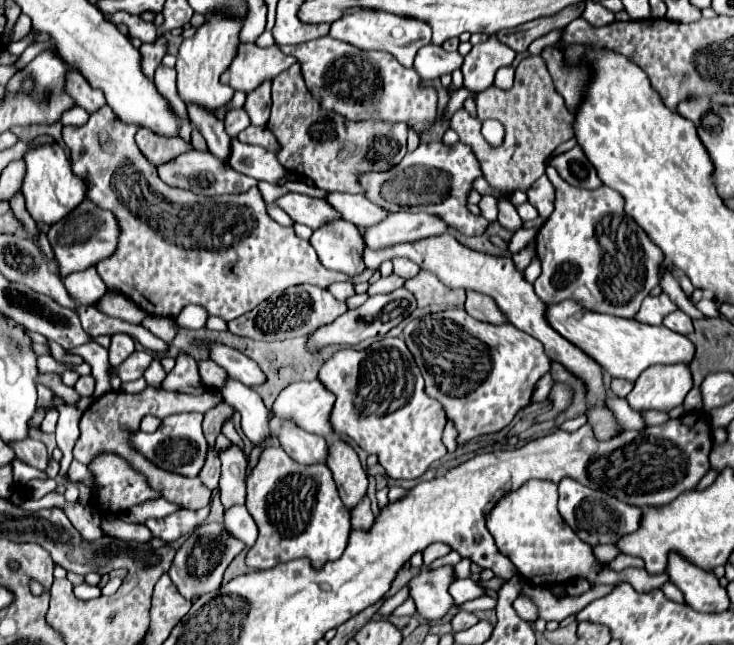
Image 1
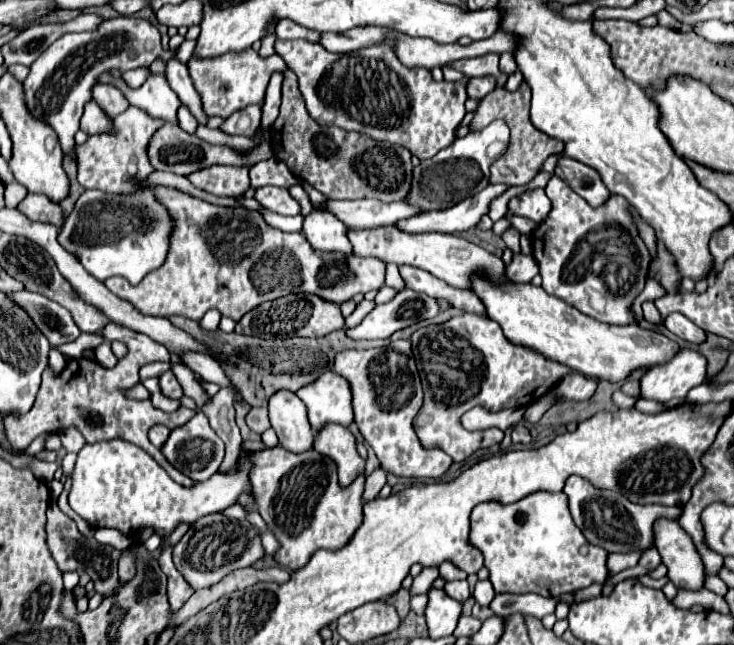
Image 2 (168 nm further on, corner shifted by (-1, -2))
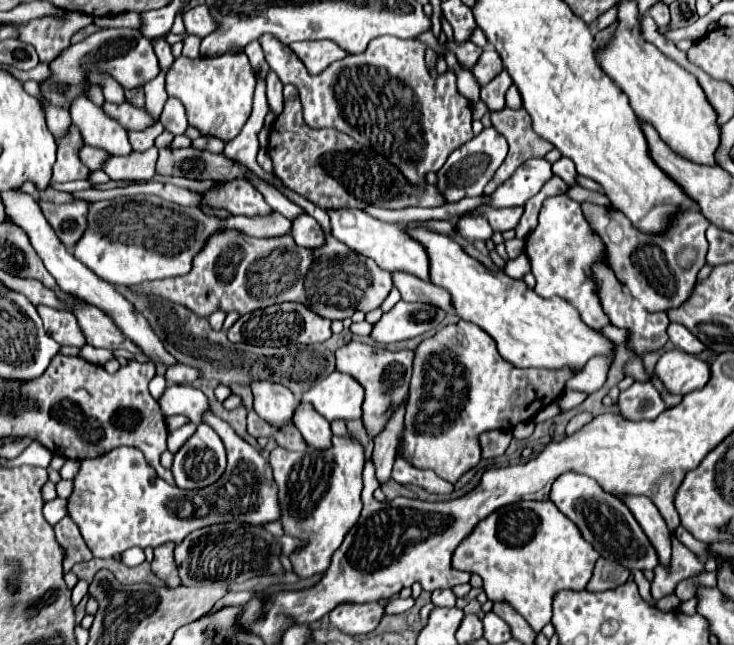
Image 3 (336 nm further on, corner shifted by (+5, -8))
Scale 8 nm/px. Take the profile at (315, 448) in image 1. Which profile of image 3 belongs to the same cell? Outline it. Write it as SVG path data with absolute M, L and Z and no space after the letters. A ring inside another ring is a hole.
M252 381L254 411L274 427L284 427L292 421L298 405L292 391L276 381Z

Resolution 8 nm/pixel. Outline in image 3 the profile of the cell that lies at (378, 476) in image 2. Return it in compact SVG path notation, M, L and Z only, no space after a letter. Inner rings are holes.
M404 407L396 409L390 419L386 429L382 429L376 437L374 437L374 465L376 465L376 477L380 479L380 483L386 483L390 479L390 471L396 459L396 447L400 441L400 433L402 433L402 425L404 425Z

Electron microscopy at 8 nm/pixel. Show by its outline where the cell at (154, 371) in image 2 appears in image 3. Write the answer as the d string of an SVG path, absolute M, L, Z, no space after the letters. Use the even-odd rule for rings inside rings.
M176 363L176 365L168 367L166 379L168 379L168 383L192 383L192 381L200 379L200 373L198 373L198 371L200 371L200 369L194 369L194 367Z

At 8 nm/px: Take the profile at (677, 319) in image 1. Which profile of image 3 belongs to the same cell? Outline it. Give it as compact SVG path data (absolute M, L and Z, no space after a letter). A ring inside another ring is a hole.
M670 323L670 325L668 325L668 337L670 337L670 341L674 343L676 349L682 349L682 351L692 353L692 355L700 355L700 353L706 349L706 345L704 345L698 337L694 337L694 335L692 335L684 325L680 325L680 323Z

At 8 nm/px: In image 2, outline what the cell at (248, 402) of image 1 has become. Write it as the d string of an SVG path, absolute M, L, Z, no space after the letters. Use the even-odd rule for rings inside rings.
M184 353L182 355L182 361L184 365L188 365L200 379L208 381L208 383L216 383L220 389L228 387L234 391L234 401L238 403L246 403L242 399L242 395L238 395L238 389L234 387L234 383L230 383L230 379L226 379L226 373L224 369L220 367L220 363L208 355L202 355L202 353Z

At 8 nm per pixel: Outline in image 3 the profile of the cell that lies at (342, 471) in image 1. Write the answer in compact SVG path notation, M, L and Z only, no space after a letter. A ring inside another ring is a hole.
M300 403L296 407L294 425L298 427L298 431L302 433L302 437L306 439L306 443L310 447L328 449L332 445L330 423L324 417L320 417L320 413L316 413L316 409L312 409L312 405L302 405Z

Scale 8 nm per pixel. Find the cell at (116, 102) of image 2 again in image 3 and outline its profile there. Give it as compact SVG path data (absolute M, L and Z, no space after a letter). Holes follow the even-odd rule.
M104 103L104 109L106 109L106 113L110 113L110 117L114 117L116 121L120 121L130 131L148 129L148 127L152 127L156 123L156 119L148 111L136 109L132 105L128 105L128 103L120 103L120 105Z

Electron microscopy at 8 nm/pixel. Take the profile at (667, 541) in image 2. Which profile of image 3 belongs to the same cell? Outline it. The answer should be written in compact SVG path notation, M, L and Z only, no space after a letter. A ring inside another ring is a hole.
M620 497L624 501L624 505L632 511L634 519L640 523L640 527L644 529L644 533L648 535L650 543L654 545L658 557L660 557L660 565L668 565L670 563L670 531L666 527L666 521L660 517L660 511L656 509L656 505L652 501L648 501L648 497Z

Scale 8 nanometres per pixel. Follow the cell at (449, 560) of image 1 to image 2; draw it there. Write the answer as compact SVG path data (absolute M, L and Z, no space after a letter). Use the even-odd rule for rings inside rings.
M442 563L440 567L440 575L444 575L446 581L454 581L454 579L466 579L468 573L466 571L458 571L452 563Z

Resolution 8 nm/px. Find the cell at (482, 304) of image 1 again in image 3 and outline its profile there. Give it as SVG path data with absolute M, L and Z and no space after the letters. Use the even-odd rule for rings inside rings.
M392 273L392 281L394 287L400 291L404 301L420 301L420 303L432 303L432 305L440 305L444 311L452 311L452 303L450 303L450 295L446 289L436 287L428 281L418 279L416 275L410 273Z

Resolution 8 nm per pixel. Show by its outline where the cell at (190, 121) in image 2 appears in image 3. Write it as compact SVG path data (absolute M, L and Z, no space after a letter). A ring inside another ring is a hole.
M168 97L164 111L160 115L160 123L164 125L166 131L170 131L174 135L182 135L186 131L186 127L188 127L186 111L184 111L184 105L180 101L176 101L176 97Z

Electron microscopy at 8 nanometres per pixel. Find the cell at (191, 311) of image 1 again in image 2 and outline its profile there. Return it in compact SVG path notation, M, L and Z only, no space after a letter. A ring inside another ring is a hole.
M208 311L198 323L200 323L200 327L202 329L210 329L210 331L214 331L216 327L218 327L218 323L220 323L220 313L218 311Z

